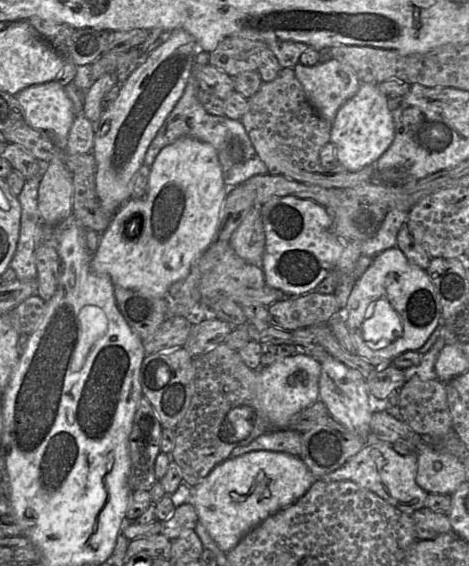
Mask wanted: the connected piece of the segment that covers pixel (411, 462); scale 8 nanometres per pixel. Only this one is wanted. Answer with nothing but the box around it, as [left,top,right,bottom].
[322,437,428,515]

